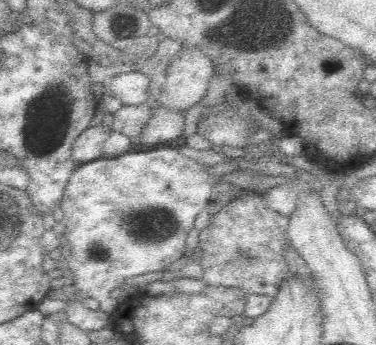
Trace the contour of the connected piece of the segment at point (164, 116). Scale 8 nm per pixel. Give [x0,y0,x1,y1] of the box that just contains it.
[139,107,183,146]

